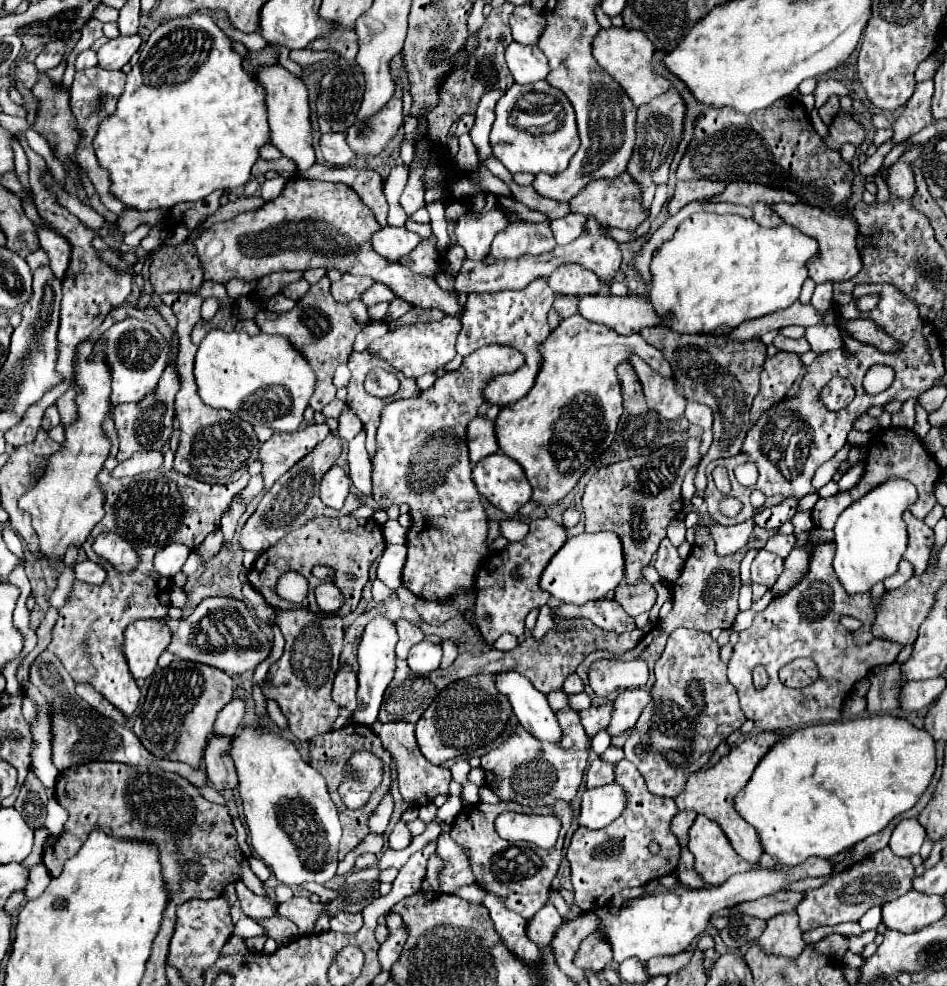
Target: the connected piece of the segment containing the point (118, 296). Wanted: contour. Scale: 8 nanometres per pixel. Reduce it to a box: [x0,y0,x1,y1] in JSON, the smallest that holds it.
[5,141,131,447]

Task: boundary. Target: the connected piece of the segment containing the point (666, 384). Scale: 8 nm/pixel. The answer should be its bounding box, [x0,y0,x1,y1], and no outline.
[627,355,687,421]

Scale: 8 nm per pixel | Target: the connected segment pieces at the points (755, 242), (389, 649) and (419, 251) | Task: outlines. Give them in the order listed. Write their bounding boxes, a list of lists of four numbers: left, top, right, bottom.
[[649,213,817,333],[353,617,397,727],[399,237,441,277]]

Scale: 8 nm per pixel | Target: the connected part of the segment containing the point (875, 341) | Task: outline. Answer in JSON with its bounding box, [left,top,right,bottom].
[845,319,897,351]

